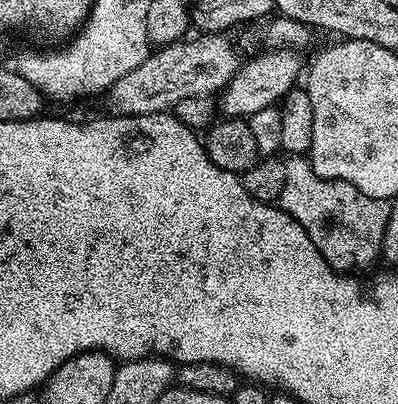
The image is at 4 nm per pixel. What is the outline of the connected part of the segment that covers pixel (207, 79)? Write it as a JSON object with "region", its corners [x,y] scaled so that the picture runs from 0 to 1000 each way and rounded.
{"region":[[[558,82],[492,87],[485,101],[455,97],[440,111],[374,129],[359,151],[342,156],[327,186],[307,186],[307,196],[269,223],[266,243],[281,257],[279,277],[317,290],[410,280],[432,275],[457,245],[530,243],[550,233],[580,205],[608,158],[608,139],[578,94]]]}

